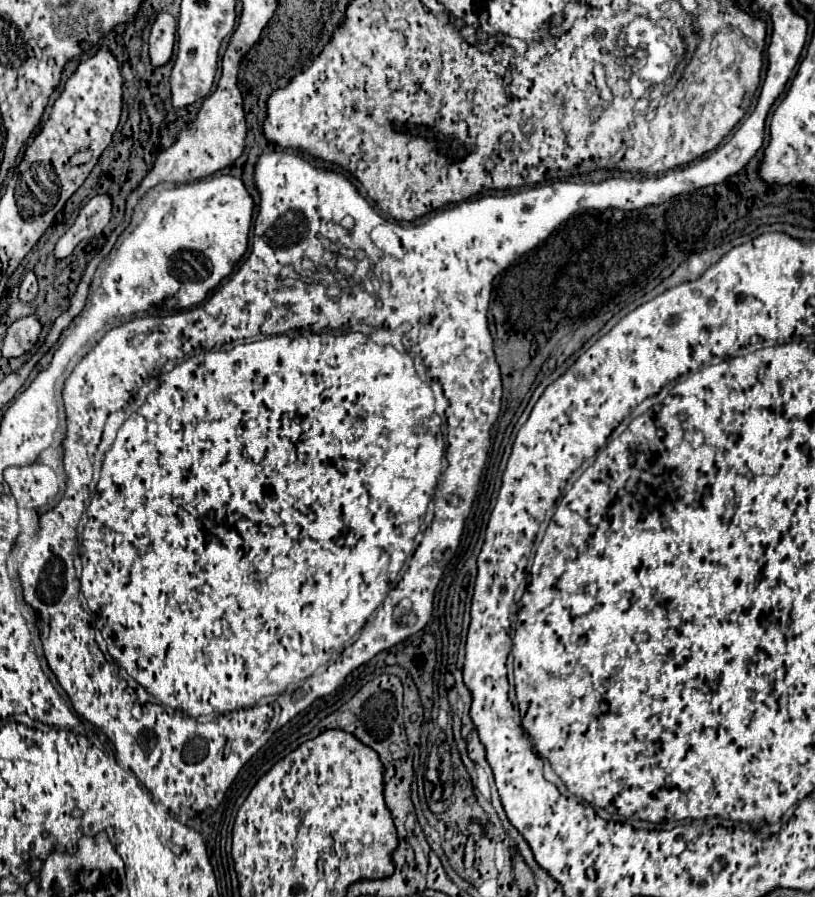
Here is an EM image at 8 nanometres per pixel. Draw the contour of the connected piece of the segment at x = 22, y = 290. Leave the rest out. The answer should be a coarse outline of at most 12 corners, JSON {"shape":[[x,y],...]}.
{"shape":[[27,273],[19,287],[19,299],[23,303],[35,301],[37,277]]}

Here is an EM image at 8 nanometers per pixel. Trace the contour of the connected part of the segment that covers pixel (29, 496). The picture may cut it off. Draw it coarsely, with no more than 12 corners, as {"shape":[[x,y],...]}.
{"shape":[[49,465],[9,467],[3,475],[23,509],[41,509],[59,495]]}

